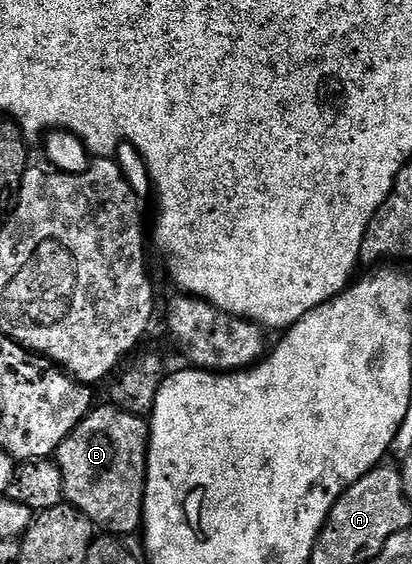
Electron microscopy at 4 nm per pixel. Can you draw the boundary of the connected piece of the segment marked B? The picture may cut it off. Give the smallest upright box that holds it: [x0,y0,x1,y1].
[55,404,149,536]

